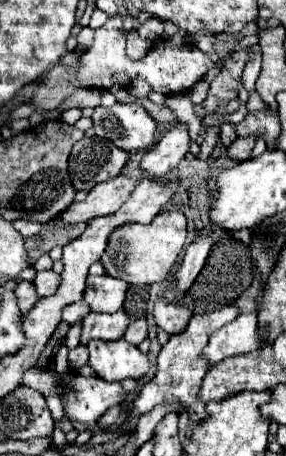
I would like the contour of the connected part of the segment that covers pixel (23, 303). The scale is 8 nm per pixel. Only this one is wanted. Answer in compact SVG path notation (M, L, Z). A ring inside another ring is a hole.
M22 281L18 287L16 287L16 297L18 297L18 305L20 309L26 313L32 309L32 305L40 299L34 285L30 281Z

